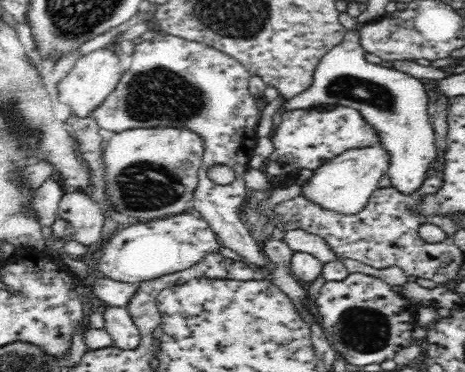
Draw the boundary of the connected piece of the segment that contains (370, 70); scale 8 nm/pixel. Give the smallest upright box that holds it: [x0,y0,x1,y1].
[281,24,436,194]

